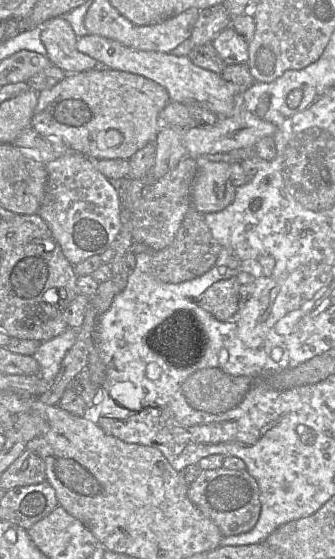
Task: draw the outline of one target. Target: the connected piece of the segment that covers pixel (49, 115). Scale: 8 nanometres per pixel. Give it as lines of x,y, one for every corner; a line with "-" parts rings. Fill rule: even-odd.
98,64
91,70
67,74
51,89
38,92
31,128
42,135
60,138
90,160
128,160
146,144
155,142
162,126
160,113
170,101
167,90
158,83
-
109,129
122,132
124,142
120,146
100,149
97,136

